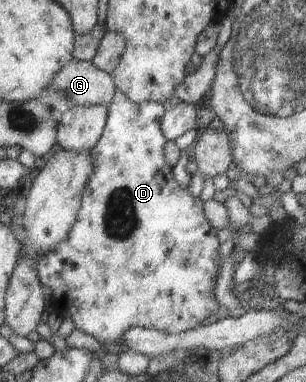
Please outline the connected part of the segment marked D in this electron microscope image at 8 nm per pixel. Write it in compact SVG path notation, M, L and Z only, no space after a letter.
M115 90L113 100L111 100L111 104L107 108L105 130L95 148L90 152L93 159L93 171L82 195L77 222L71 226L71 232L67 236L67 240L63 240L55 252L49 252L45 258L36 262L39 281L43 286L46 285L53 291L51 304L55 306L54 309L58 311L59 316L63 319L70 318L75 329L83 330L83 333L94 337L103 346L105 343L108 345L121 344L123 342L121 336L129 328L154 329L160 332L169 332L169 334L186 332L187 330L198 328L204 320L222 312L214 296L216 289L215 274L217 274L219 266L220 243L217 238L218 231L211 227L205 217L205 212L203 211L204 202L179 187L173 176L172 169L165 160L164 149L168 141L161 131L161 124L163 124L167 107L154 101L137 104L131 102L121 90Z

